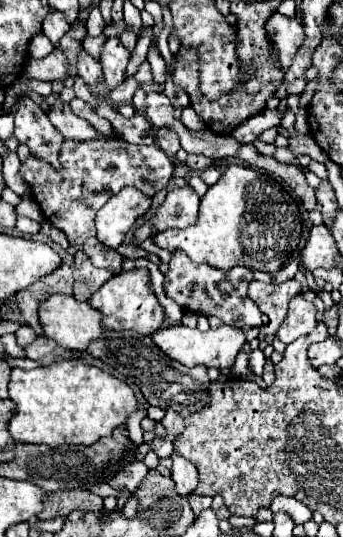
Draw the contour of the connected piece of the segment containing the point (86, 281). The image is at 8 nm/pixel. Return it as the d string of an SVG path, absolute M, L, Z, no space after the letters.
M84 255L74 257L74 299L88 301L94 291L98 291L100 285L104 285L112 277L110 271L98 269L90 263L90 259L84 259Z

